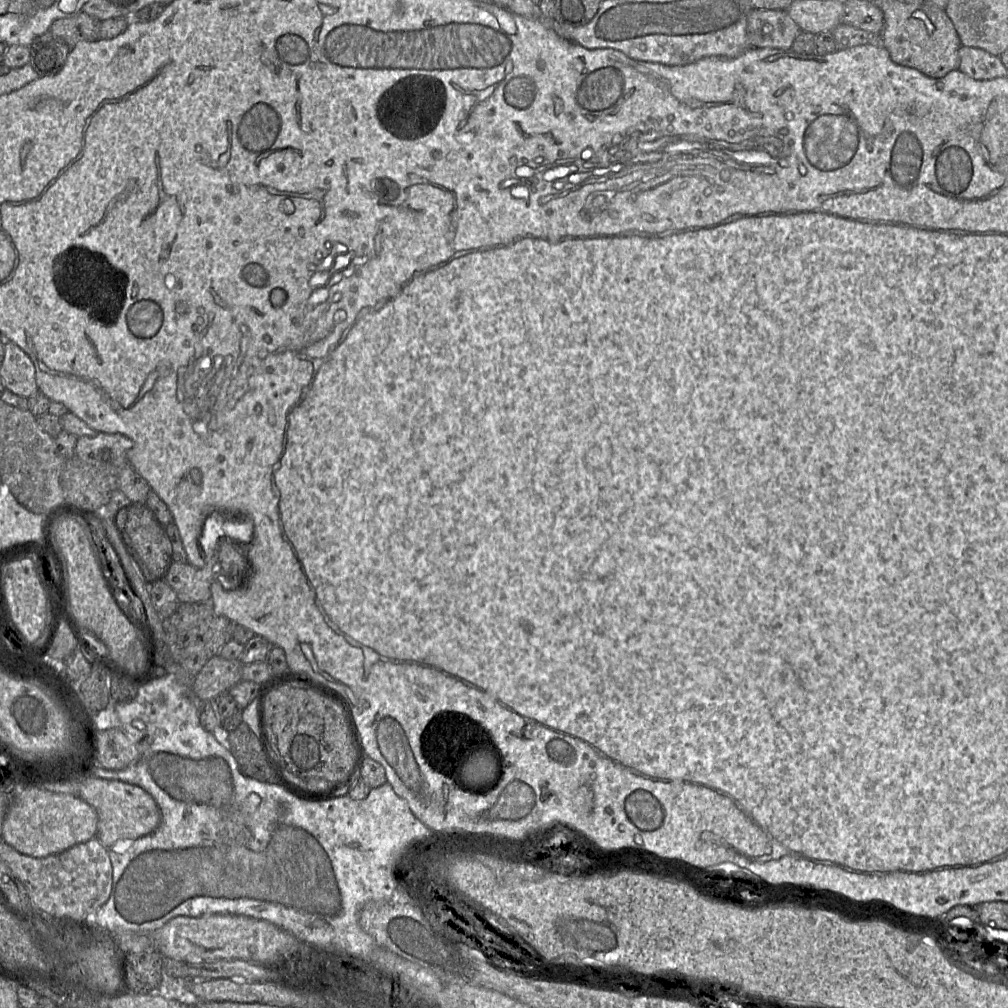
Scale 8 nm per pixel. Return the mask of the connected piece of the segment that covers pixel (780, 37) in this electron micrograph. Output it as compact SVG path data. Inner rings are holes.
M752 9L747 24L747 38L752 47L789 50L802 30L786 10Z

